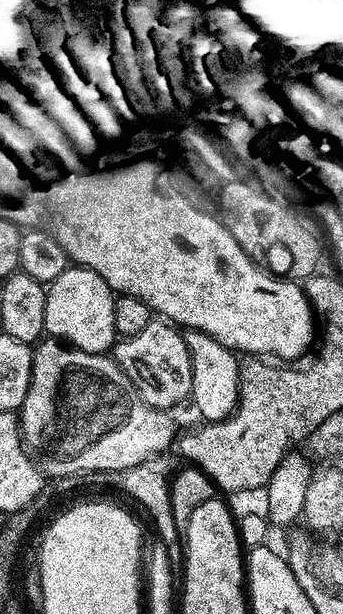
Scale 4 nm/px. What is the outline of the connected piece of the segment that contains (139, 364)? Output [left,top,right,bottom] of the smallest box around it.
[111,319,191,411]

